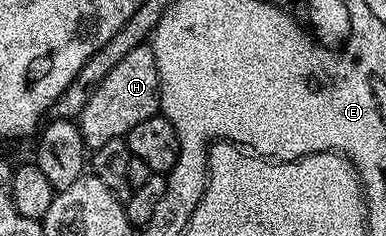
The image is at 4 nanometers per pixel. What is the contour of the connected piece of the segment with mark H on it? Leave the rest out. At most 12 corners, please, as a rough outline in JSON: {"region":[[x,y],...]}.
{"region":[[152,45],[131,48],[79,116],[90,151],[158,113]]}

